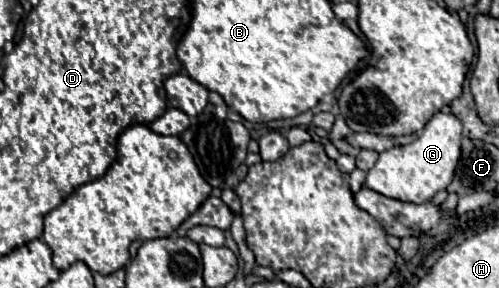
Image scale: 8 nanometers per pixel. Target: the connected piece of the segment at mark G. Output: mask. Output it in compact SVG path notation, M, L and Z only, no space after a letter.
M437 112L427 122L423 134L415 142L381 152L375 166L367 172L365 184L369 184L371 190L387 198L423 204L429 202L437 192L447 190L447 186L453 180L459 156L461 156L461 122L451 112Z

